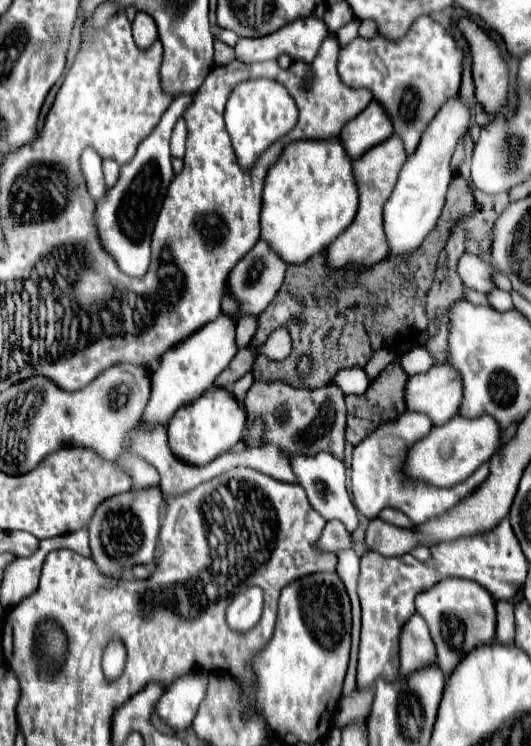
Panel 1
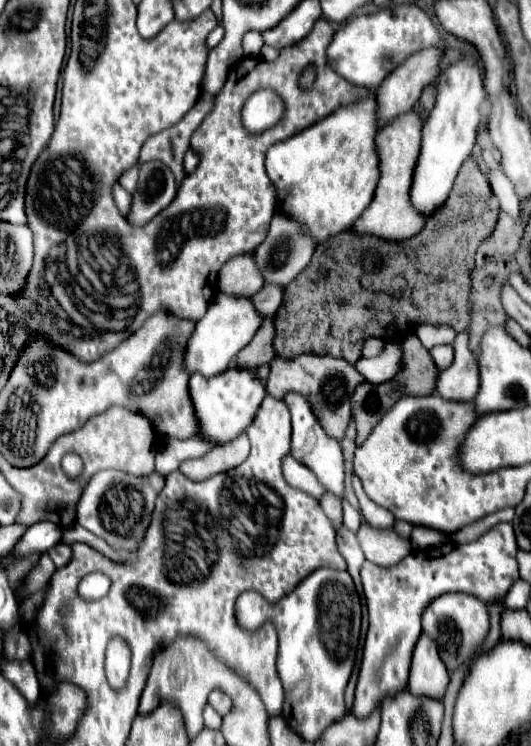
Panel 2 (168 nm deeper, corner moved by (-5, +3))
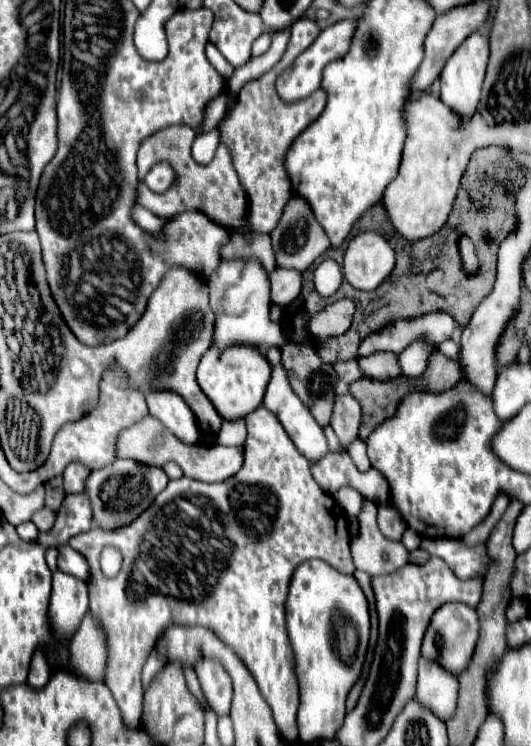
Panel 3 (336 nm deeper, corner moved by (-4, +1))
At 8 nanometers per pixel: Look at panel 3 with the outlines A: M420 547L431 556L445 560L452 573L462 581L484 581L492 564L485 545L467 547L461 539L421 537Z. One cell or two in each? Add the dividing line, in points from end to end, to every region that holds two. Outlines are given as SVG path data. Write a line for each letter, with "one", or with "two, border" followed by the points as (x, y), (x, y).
A: one

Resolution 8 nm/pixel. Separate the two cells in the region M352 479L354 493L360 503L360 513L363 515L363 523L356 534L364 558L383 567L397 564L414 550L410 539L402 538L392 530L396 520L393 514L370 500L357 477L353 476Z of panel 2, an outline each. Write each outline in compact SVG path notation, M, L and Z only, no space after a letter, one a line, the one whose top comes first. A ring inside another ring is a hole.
M353 476L352 485L354 488L354 493L356 498L359 500L359 509L360 513L363 515L363 522L368 523L369 525L377 529L393 529L396 518L393 517L393 514L383 508L378 506L375 502L372 502L370 498L363 491L362 484L357 477Z
M363 522L356 534L366 561L378 566L395 565L414 550L410 539L402 538L391 528L377 529Z

